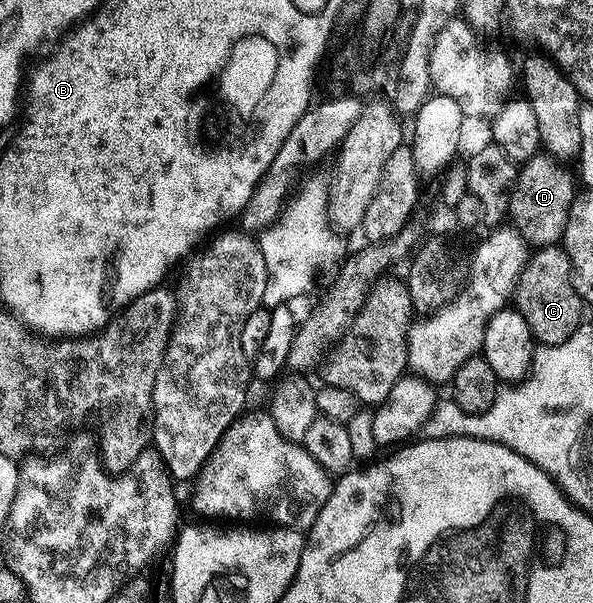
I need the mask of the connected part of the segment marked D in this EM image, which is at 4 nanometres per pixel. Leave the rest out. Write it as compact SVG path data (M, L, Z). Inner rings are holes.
M545 153L534 154L521 163L514 179L514 188L510 191L508 218L511 218L513 229L521 234L524 241L534 248L553 246L561 243L562 234L566 231L570 205L575 200L576 178L565 170L559 159Z

